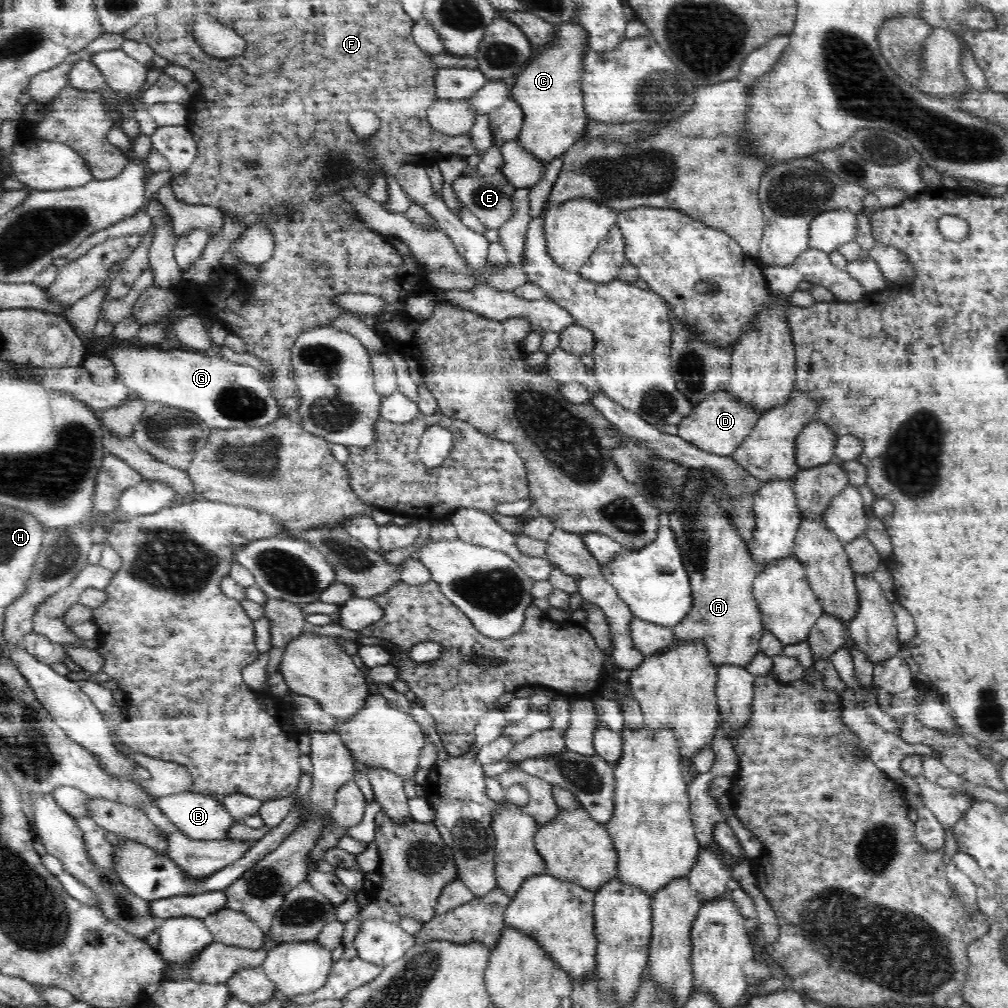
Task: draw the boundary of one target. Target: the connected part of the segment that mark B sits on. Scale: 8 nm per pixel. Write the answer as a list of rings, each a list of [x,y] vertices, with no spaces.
[[[202,793],[168,794],[156,803],[182,834],[194,840],[228,839],[226,832],[234,823],[222,802]]]

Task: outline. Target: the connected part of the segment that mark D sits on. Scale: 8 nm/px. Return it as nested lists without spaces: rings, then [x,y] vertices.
[[[718,390],[705,399],[677,425],[677,435],[702,450],[730,457],[750,434],[761,414],[752,406],[739,402],[730,391]]]

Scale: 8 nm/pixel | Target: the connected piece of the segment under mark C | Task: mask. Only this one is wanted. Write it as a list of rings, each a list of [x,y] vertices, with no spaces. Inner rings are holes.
[[[576,20],[566,21],[555,25],[556,36],[549,45],[540,47],[540,52],[534,56],[522,72],[517,76],[516,83],[511,89],[511,98],[522,107],[524,111],[524,125],[518,136],[519,144],[525,152],[534,156],[546,166],[554,159],[565,154],[578,140],[581,140],[588,126],[588,117],[584,109],[582,96],[582,58],[586,54],[588,33]]]

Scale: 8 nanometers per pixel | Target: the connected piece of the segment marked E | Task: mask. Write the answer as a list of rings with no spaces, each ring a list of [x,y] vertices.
[[[499,171],[497,174],[486,176],[463,175],[452,182],[452,189],[458,201],[464,203],[470,213],[476,215],[486,228],[500,228],[513,214],[513,197],[516,188]]]

